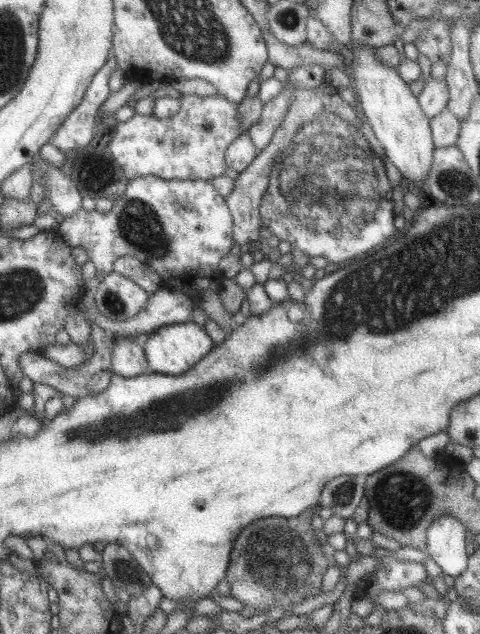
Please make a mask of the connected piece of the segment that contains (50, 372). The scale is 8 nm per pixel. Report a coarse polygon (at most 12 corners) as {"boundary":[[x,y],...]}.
{"boundary":[[89,322],[92,353],[75,368],[39,352],[22,375],[76,399],[109,385],[114,336]]}

